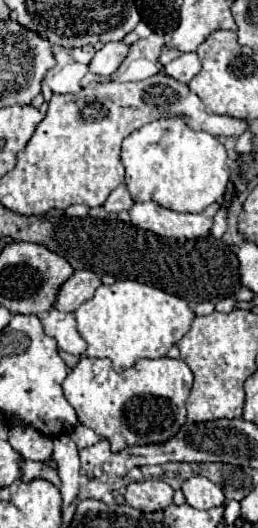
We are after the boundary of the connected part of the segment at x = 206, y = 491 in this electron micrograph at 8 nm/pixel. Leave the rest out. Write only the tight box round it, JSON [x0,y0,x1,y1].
[183,476,225,510]

